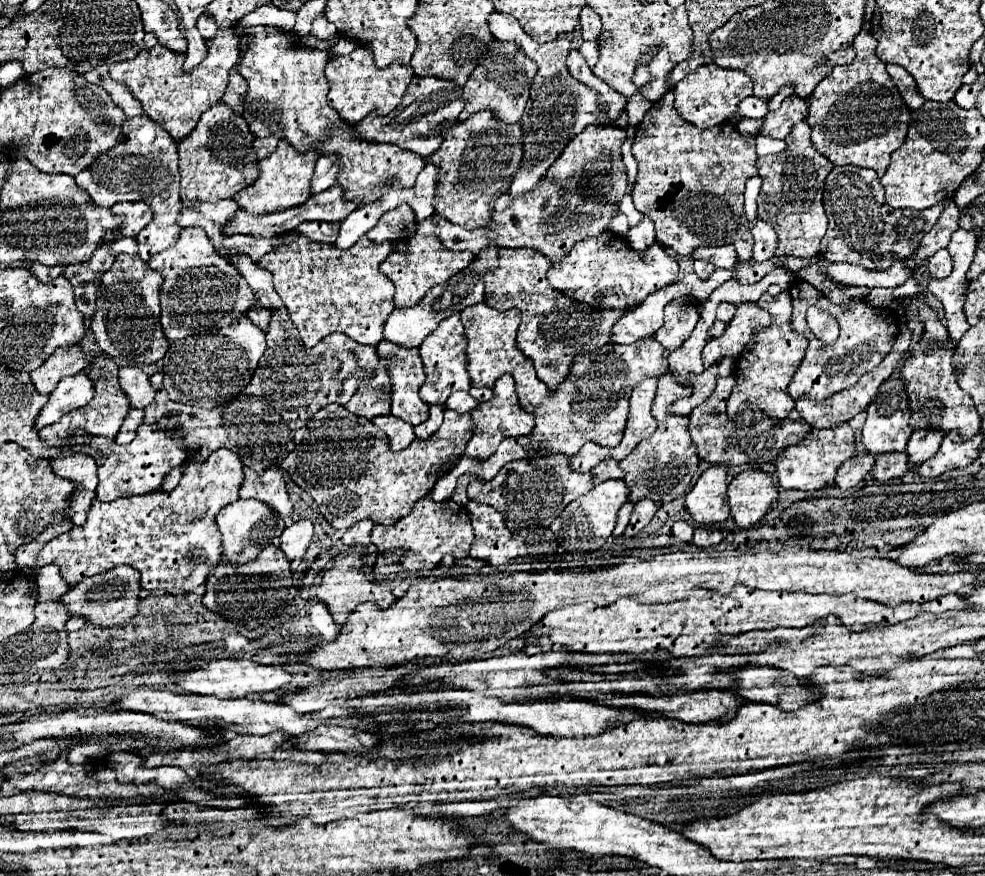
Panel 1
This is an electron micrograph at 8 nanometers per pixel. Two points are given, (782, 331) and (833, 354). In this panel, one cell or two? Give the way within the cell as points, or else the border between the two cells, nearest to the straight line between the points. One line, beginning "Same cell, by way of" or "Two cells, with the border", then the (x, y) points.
Two cells, with the border (795, 331), (807, 336), (808, 339), (805, 358), (801, 365), (799, 365), (797, 372), (793, 375), (788, 388), (789, 393), (796, 402)

